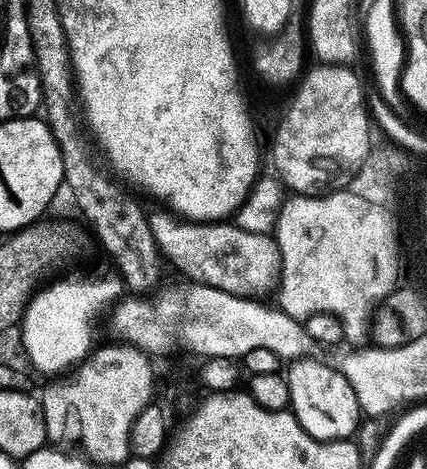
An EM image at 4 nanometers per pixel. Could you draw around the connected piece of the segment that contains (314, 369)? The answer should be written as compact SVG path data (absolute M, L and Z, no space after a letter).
M303 358L292 363L287 370L289 379L289 405L299 424L320 442L349 440L357 430L357 421L363 418L351 384L341 375L336 365L328 366L317 358Z

